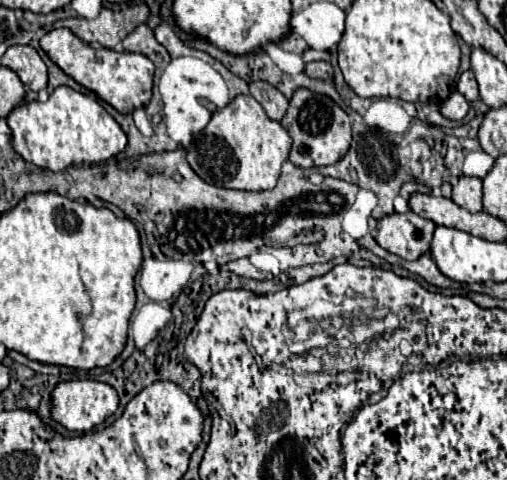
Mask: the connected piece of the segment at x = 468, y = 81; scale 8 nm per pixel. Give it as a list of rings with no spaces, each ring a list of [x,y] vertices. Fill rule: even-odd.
[[[467,70],[467,72],[461,74],[461,78],[459,78],[459,82],[457,82],[457,90],[459,90],[469,102],[473,102],[473,100],[479,98],[477,80],[475,80],[475,76],[473,76],[471,70]]]

